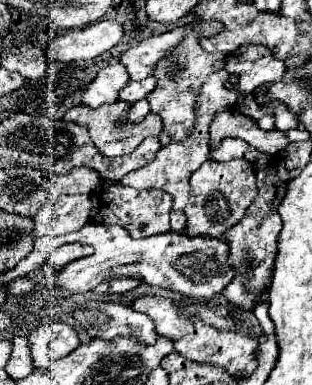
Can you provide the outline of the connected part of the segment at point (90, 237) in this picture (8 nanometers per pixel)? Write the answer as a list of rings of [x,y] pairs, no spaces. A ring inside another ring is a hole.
[[[88,221],[80,231],[70,235],[72,241],[88,243],[94,247],[90,257],[68,263],[56,277],[56,289],[70,295],[86,295],[102,281],[110,279],[140,279],[150,287],[164,287],[186,297],[206,299],[222,291],[232,281],[232,267],[228,267],[228,245],[222,239],[188,237],[186,233],[168,231],[144,239],[132,239],[126,229],[118,225],[98,225]]]

